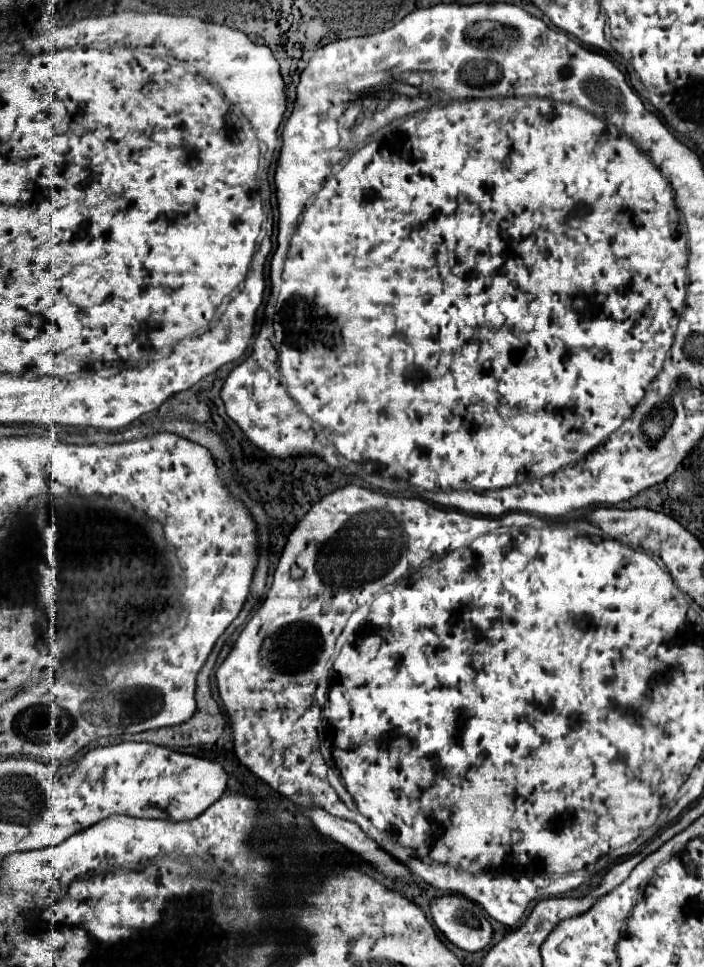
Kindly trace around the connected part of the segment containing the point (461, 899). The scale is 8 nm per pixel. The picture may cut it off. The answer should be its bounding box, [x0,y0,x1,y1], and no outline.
[430,895,490,951]

